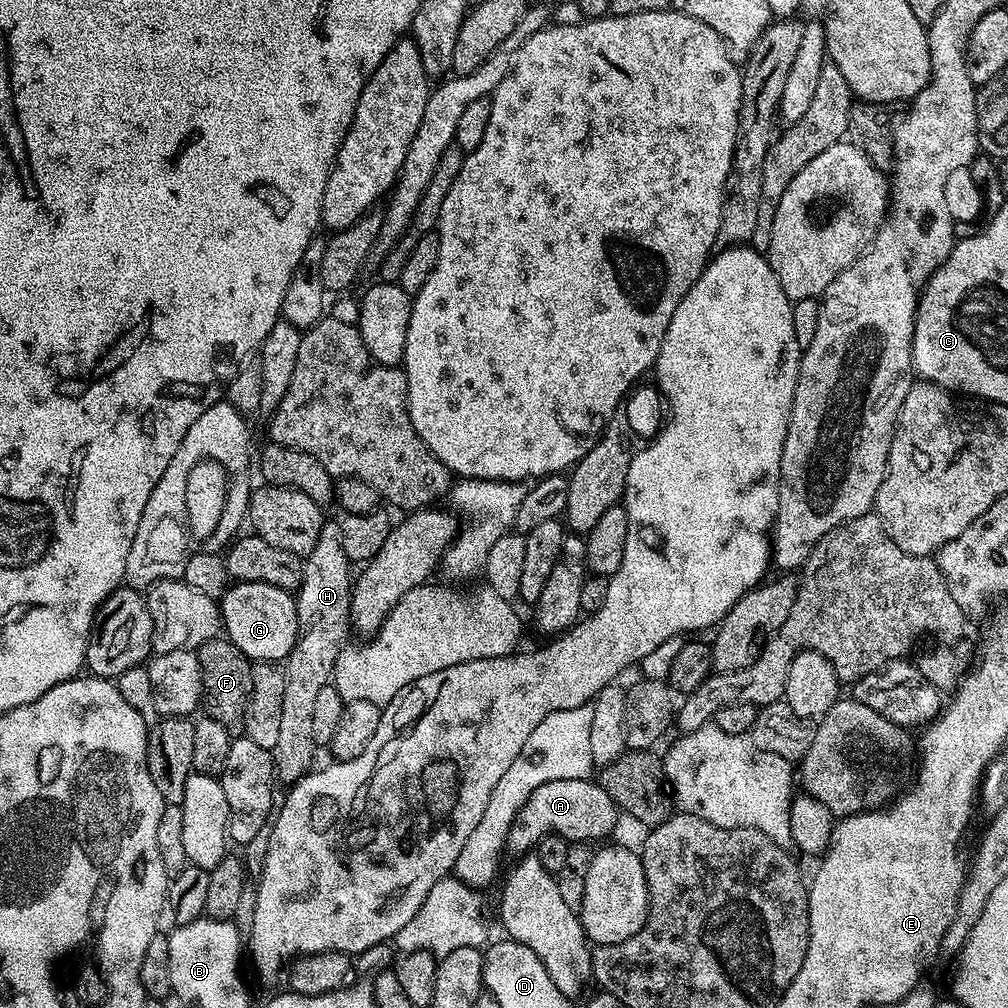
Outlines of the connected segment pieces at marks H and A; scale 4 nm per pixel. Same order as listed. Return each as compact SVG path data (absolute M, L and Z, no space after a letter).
M325 523L324 529L318 534L318 542L314 546L314 550L310 550L310 554L303 557L303 561L302 582L294 593L300 633L295 646L292 647L292 652L283 665L286 690L282 690L282 722L278 733L278 746L274 746L270 750L275 779L279 783L281 780L284 786L297 784L303 776L307 776L309 772L313 771L312 759L318 752L318 746L314 742L312 719L314 701L319 691L322 690L322 686L326 686L331 681L338 654L342 645L349 639L348 632L350 633L350 617L352 615L352 585L354 580L351 575L348 577L350 562L342 550L342 534L340 533L339 523Z
M595 779L546 782L530 794L529 800L509 827L507 851L524 854L535 849L543 836L564 836L570 842L576 840L607 841L616 828L618 807L610 794Z

